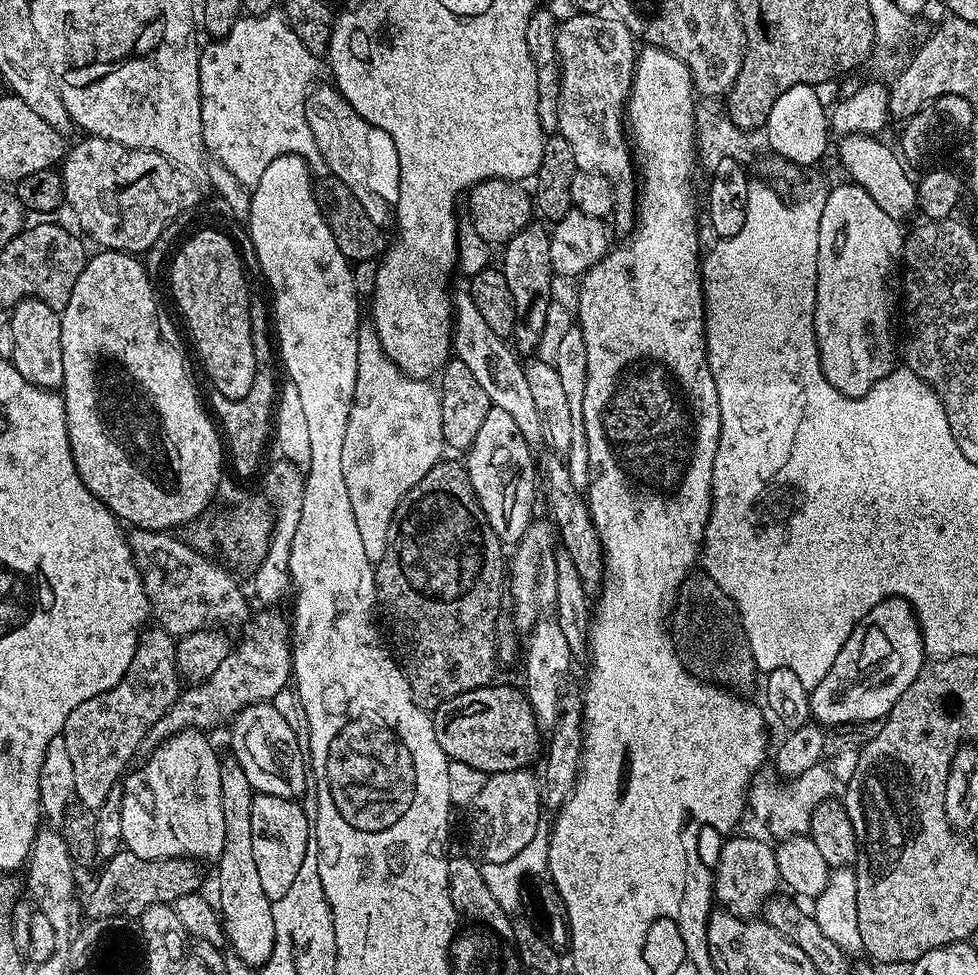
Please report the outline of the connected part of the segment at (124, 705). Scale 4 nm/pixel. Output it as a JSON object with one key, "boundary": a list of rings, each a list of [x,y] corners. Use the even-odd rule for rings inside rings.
{"boundary":[[[145,627],[134,650],[134,658],[130,658],[130,666],[126,674],[122,674],[118,686],[99,692],[94,698],[82,702],[82,706],[70,710],[70,718],[66,718],[62,735],[74,766],[75,799],[87,808],[95,810],[106,802],[110,790],[118,787],[126,769],[133,763],[131,760],[138,756],[146,730],[150,730],[150,726],[154,726],[154,722],[158,722],[158,718],[162,718],[162,714],[166,714],[166,710],[170,710],[170,706],[180,697],[182,681],[176,668],[176,642],[177,637],[170,635],[165,628]]]}

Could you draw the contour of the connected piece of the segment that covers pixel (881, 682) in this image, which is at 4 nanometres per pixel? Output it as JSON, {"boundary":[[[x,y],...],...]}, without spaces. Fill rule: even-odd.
{"boundary":[[[889,596],[887,600],[878,602],[864,624],[865,629],[849,640],[848,648],[838,650],[838,658],[834,660],[834,666],[830,666],[826,678],[811,689],[808,707],[815,723],[821,726],[883,721],[926,663],[920,622],[907,600]]]}

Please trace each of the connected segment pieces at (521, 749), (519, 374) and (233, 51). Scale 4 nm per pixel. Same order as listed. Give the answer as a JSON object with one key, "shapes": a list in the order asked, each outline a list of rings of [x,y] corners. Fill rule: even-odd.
{"shapes":[[[[493,682],[447,699],[433,709],[432,725],[449,760],[466,762],[485,774],[527,769],[528,763],[542,752],[542,731],[536,724],[534,710],[525,693],[508,684]]],[[[471,291],[456,292],[452,297],[454,323],[452,326],[452,347],[455,359],[466,362],[474,378],[481,383],[482,390],[489,395],[493,407],[504,410],[518,425],[529,447],[545,447],[546,435],[544,421],[536,408],[530,385],[526,380],[525,365],[519,355],[503,336],[494,333],[486,323],[486,318],[478,311],[472,300]],[[508,344],[508,345],[507,345]],[[520,359],[520,362],[519,360]]],[[[273,10],[261,16],[241,15],[225,37],[213,39],[203,45],[200,53],[200,105],[202,106],[202,130],[204,146],[215,163],[221,164],[244,188],[255,188],[258,178],[274,158],[301,156],[309,168],[324,168],[324,159],[310,134],[306,122],[304,103],[313,87],[317,57],[302,46],[302,38],[294,34],[283,11]]]]}

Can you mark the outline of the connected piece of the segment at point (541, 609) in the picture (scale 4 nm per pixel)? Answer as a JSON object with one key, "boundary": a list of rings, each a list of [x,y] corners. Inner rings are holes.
{"boundary":[[[533,519],[522,534],[522,538],[514,545],[510,556],[510,600],[516,607],[517,629],[529,630],[537,624],[542,614],[547,613],[556,603],[555,586],[558,571],[555,560],[558,553],[558,536],[544,520]]]}

